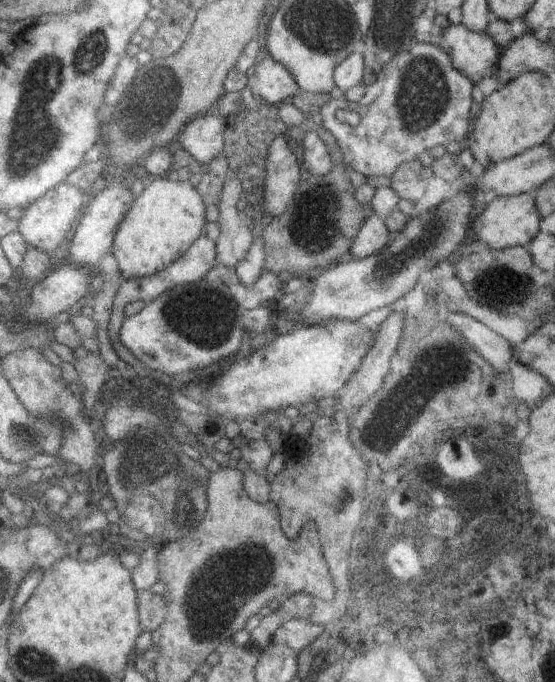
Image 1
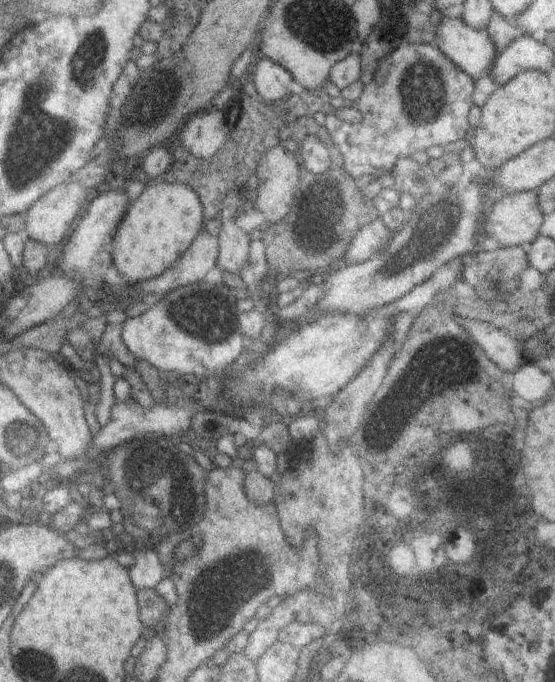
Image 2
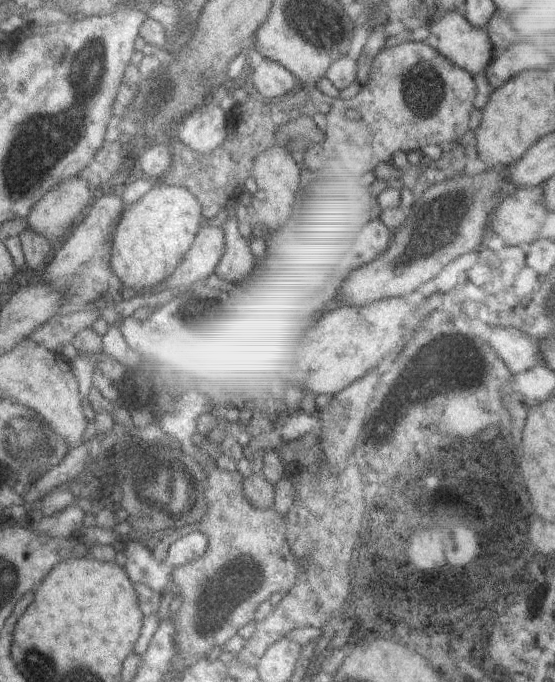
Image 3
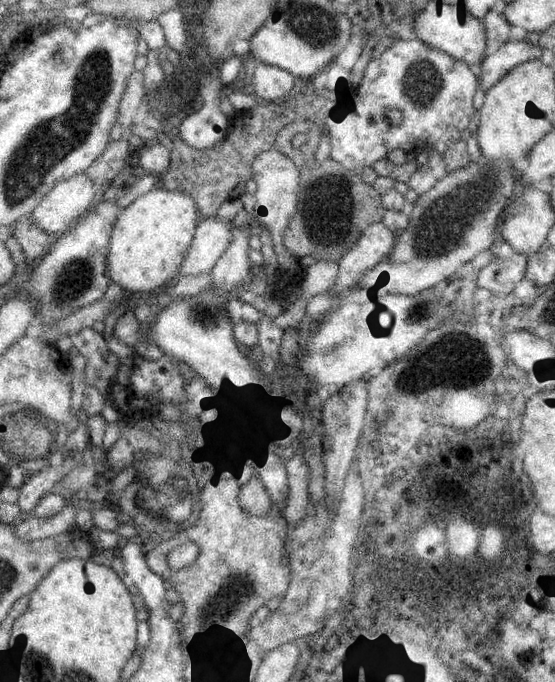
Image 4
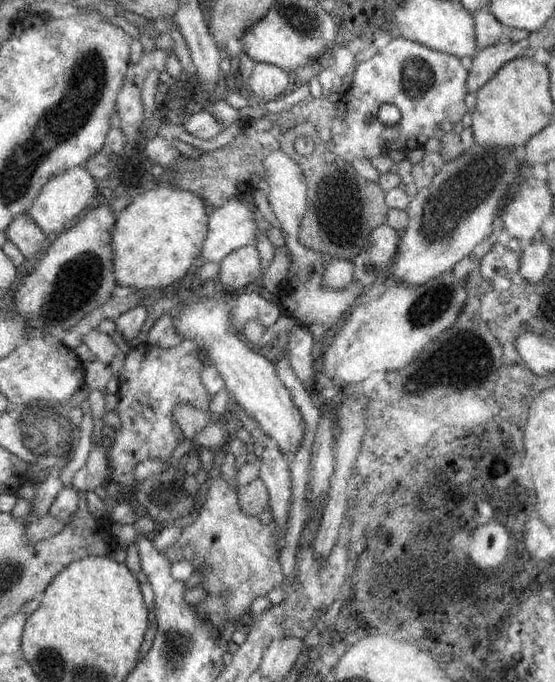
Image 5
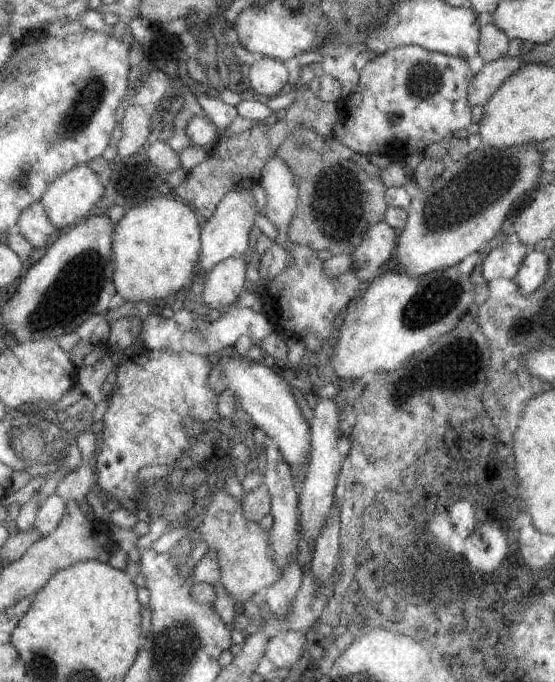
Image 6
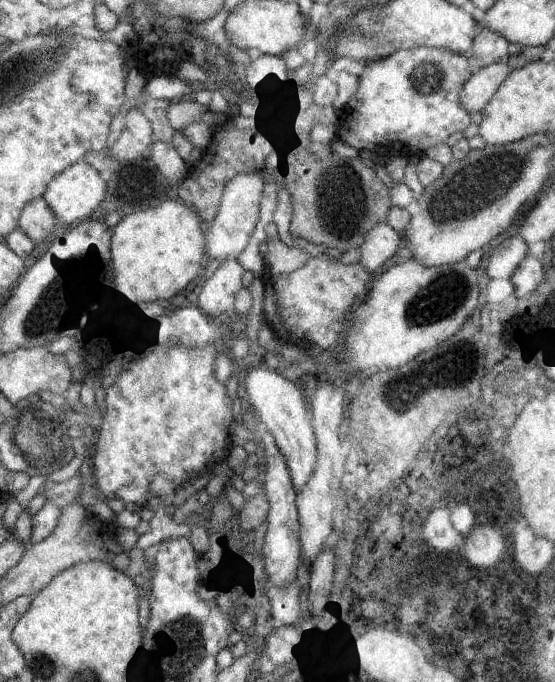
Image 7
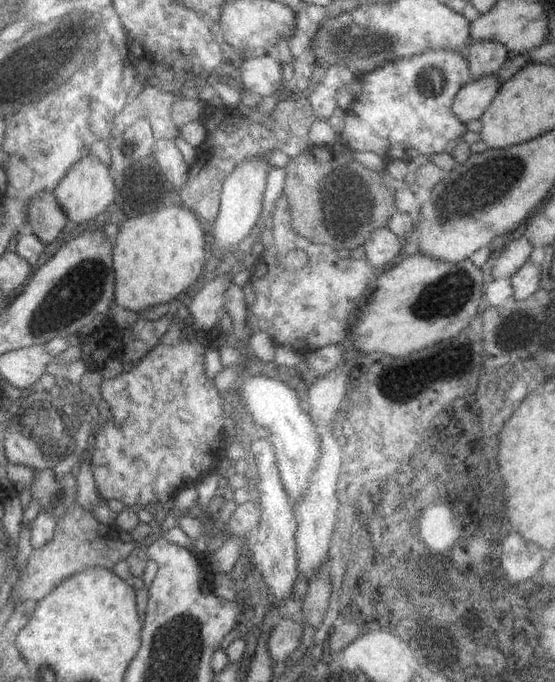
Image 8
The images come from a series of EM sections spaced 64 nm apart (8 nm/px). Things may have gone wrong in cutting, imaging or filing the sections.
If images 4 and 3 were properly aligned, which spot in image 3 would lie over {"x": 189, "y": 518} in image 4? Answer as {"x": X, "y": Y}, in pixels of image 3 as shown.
{"x": 195, "y": 512}

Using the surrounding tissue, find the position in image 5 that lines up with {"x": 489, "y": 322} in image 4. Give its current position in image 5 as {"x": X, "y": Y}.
{"x": 489, "y": 316}

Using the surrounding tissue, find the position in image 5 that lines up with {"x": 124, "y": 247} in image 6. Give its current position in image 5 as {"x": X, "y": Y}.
{"x": 125, "y": 242}

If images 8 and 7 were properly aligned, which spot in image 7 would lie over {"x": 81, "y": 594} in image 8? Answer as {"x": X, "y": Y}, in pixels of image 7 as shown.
{"x": 81, "y": 587}

